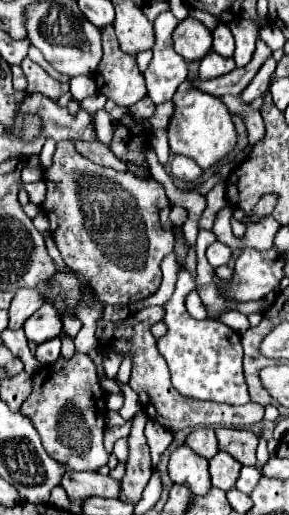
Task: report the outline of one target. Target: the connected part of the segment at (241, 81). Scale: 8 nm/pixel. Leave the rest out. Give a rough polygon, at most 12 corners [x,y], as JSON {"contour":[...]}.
{"contour":[[257,39],[257,51],[245,69],[233,69],[221,79],[193,81],[201,91],[241,95],[257,75],[271,49]]}

